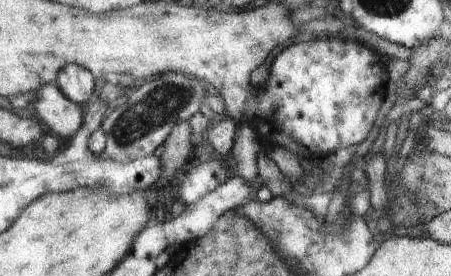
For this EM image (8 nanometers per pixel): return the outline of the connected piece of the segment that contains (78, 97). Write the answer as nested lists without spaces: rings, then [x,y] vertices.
[[[69,65],[67,69],[61,71],[61,75],[56,81],[73,101],[83,107],[95,95],[97,77],[93,75],[93,71],[81,67],[81,65]]]

